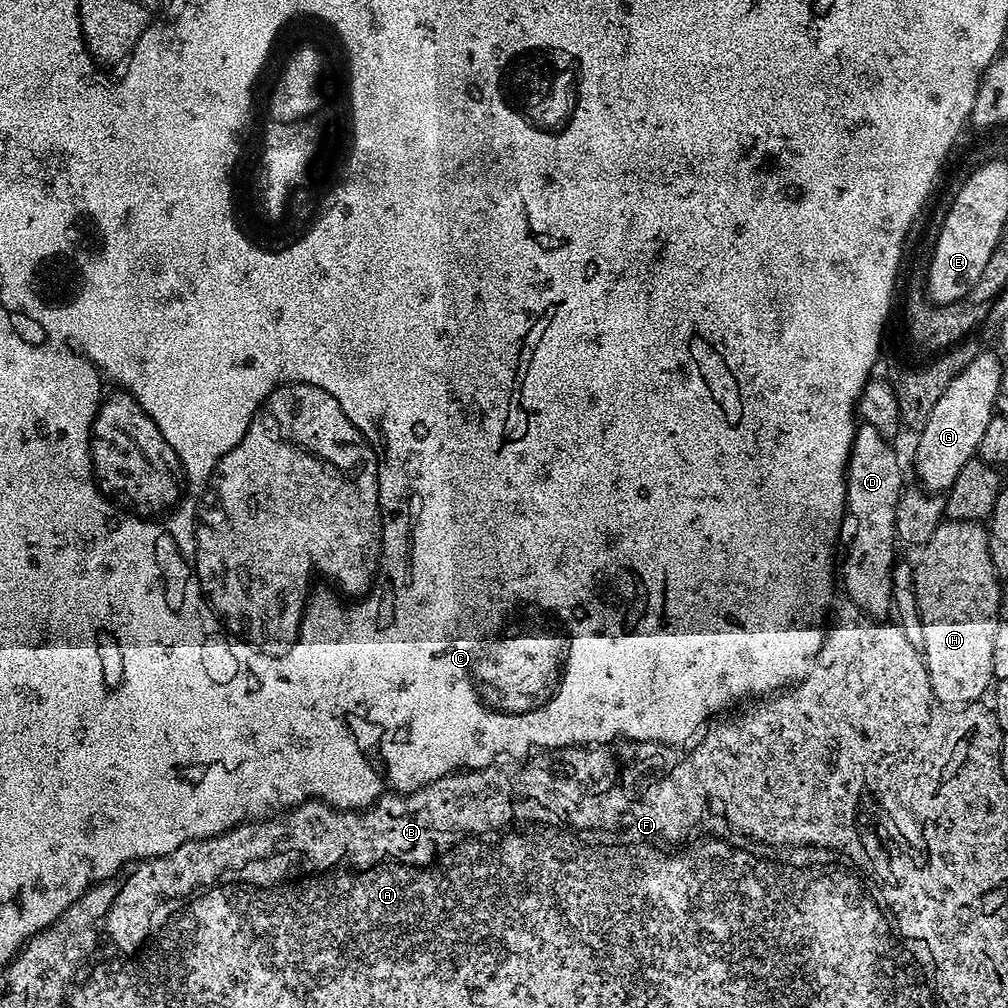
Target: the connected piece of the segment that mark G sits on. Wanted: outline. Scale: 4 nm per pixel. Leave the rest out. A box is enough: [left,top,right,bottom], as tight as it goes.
[916,350,1006,494]

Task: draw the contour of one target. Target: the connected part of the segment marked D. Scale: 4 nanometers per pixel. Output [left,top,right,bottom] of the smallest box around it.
[844,422,906,618]

